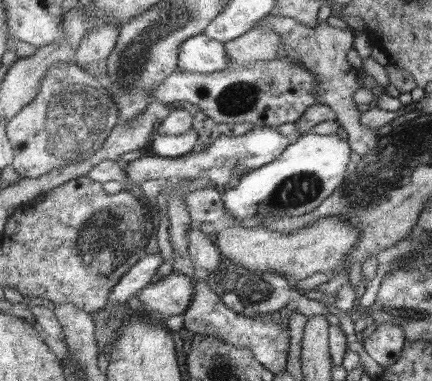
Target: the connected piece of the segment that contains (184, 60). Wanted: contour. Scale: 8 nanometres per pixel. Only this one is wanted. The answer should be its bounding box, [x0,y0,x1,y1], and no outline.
[179,33,230,73]

